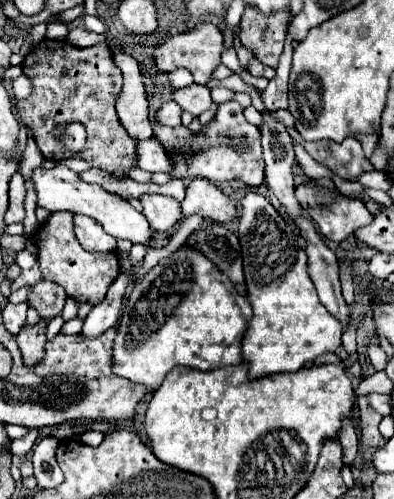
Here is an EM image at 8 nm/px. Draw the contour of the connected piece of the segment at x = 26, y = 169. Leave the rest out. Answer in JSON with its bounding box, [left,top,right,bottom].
[20,137,44,177]

